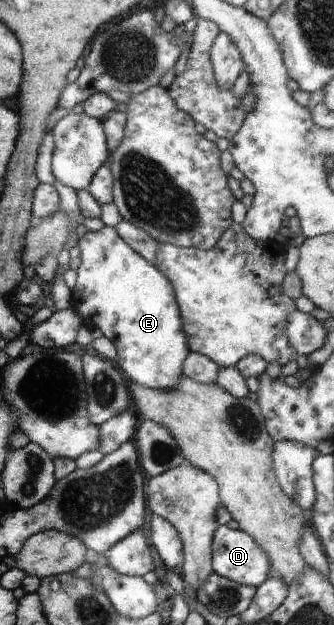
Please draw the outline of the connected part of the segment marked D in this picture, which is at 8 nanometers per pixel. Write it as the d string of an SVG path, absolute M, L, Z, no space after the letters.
M218 525L212 540L212 547L212 569L219 576L257 588L270 575L269 557L255 540L241 529Z

